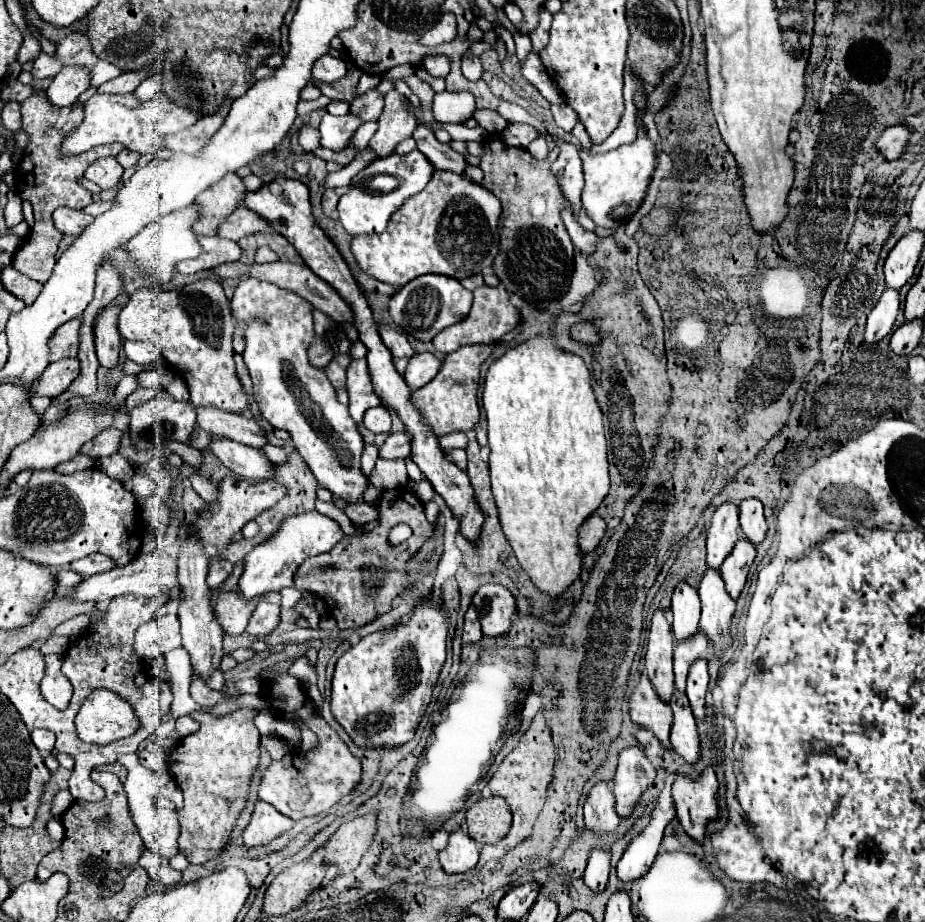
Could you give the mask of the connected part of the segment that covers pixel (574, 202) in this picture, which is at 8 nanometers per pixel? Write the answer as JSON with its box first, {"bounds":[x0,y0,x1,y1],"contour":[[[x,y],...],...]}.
{"bounds":[550,142,584,218],"contour":[[[562,142],[560,144],[560,156],[556,162],[550,164],[550,170],[556,174],[560,182],[560,192],[572,206],[572,214],[578,218],[580,214],[580,192],[584,186],[584,176],[582,176],[582,162],[578,156],[578,148],[574,144]]]}

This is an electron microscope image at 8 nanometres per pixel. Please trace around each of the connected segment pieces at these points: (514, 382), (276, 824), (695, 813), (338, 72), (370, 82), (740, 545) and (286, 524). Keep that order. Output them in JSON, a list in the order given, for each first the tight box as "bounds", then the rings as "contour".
[{"bounds":[482,336,610,598],"contour":[[[536,336],[490,366],[482,400],[488,416],[492,494],[502,532],[532,584],[558,598],[582,570],[578,528],[596,512],[610,488],[602,410],[590,386],[590,372],[580,356],[558,350],[552,336]]]},{"bounds":[242,802,294,848],"contour":[[[258,802],[256,804],[256,812],[248,824],[248,828],[244,830],[242,838],[244,838],[244,846],[254,848],[254,846],[264,846],[270,844],[274,838],[282,836],[284,832],[288,832],[294,826],[294,820],[290,820],[288,816],[280,814],[278,810],[274,810],[270,804],[266,802]]]},{"bounds":[672,768,720,844],"contour":[[[706,768],[698,780],[678,776],[672,786],[672,796],[676,802],[676,818],[680,820],[684,832],[702,844],[706,826],[720,818],[718,808],[718,782],[712,768]]]},{"bounds":[312,56,346,86],"contour":[[[324,56],[320,58],[320,62],[314,64],[312,68],[312,78],[316,80],[316,86],[320,82],[336,82],[346,74],[346,64],[342,58],[334,58],[334,56]]]},{"bounds":[356,74,380,96],"contour":[[[362,74],[360,76],[360,82],[358,82],[358,90],[356,90],[356,96],[362,94],[364,90],[370,90],[374,86],[380,84],[380,76],[370,76],[370,74]]]},{"bounds":[720,538,756,600],"contour":[[[740,538],[736,542],[732,554],[724,560],[720,574],[724,576],[724,586],[732,600],[738,600],[738,596],[746,584],[746,576],[748,576],[754,556],[756,556],[756,548],[746,538]]]},{"bounds":[238,510,344,598],"contour":[[[312,510],[308,514],[288,516],[280,524],[280,530],[276,530],[276,534],[272,534],[272,538],[268,538],[268,542],[262,542],[246,556],[244,574],[240,576],[240,582],[238,582],[244,596],[254,598],[254,596],[260,596],[266,592],[280,592],[282,588],[294,586],[292,578],[294,578],[298,566],[310,556],[330,552],[342,536],[344,534],[342,534],[338,522],[320,514],[318,510]]]}]

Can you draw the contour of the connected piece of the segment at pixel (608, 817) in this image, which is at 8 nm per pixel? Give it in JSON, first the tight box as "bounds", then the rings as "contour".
{"bounds":[584,782,620,834],"contour":[[[598,782],[584,802],[584,822],[594,834],[616,832],[620,818],[614,812],[614,794],[610,782]]]}

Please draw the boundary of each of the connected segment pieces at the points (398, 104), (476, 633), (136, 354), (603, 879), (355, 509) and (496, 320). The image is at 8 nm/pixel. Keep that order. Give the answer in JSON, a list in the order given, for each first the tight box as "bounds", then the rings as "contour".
[{"bounds":[370,90,418,158],"contour":[[[396,90],[386,94],[386,106],[384,106],[382,116],[378,118],[380,128],[370,140],[370,146],[374,148],[374,152],[380,158],[390,156],[398,142],[412,136],[418,122],[410,108],[412,108],[412,104],[408,102],[408,98],[404,94],[396,92]]]},{"bounds":[462,606,482,644],"contour":[[[470,606],[466,616],[464,616],[464,634],[462,634],[462,644],[476,644],[482,640],[482,630],[480,622],[476,616],[476,608]]]},{"bounds":[124,342,160,364],"contour":[[[126,342],[124,352],[138,364],[152,364],[160,358],[160,352],[156,346],[152,346],[152,342]]]},{"bounds":[584,850,610,892],"contour":[[[592,850],[584,872],[584,884],[592,892],[602,892],[608,882],[608,870],[610,870],[610,852]]]},{"bounds":[344,502,376,526],"contour":[[[358,502],[358,504],[346,506],[344,512],[356,526],[366,526],[366,524],[376,520],[376,510],[372,506],[368,506],[366,502]]]},{"bounds":[432,286,520,354],"contour":[[[482,286],[474,290],[474,304],[472,304],[472,312],[468,314],[468,318],[464,322],[458,322],[454,326],[448,326],[448,330],[442,330],[432,344],[436,346],[436,350],[440,350],[442,354],[450,354],[454,350],[458,350],[460,346],[468,346],[468,344],[490,344],[500,340],[506,332],[514,330],[520,324],[520,312],[510,304],[510,296],[504,288],[490,288],[490,286]]]}]

